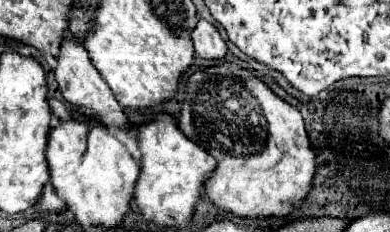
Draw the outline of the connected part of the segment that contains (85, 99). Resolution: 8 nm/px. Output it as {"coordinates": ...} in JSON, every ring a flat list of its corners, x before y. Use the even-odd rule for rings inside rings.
{"coordinates":[[67,37,61,45,61,53,57,57,55,79,57,79,59,89,61,89,67,103,81,107,85,113,89,113,93,117,99,117,99,123,105,125,105,127,113,125,113,127,119,127,119,129,129,129,129,121,123,113,123,107,115,101,115,95,111,93,109,85,103,81,103,77,99,75,99,71,91,63,85,47,73,37]]}

